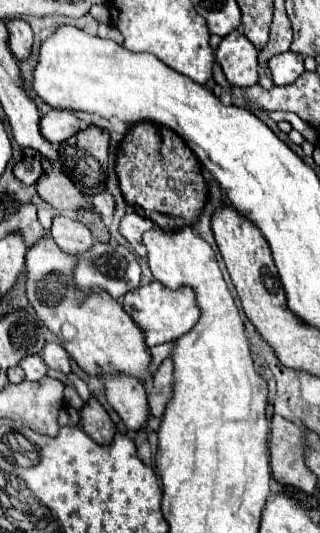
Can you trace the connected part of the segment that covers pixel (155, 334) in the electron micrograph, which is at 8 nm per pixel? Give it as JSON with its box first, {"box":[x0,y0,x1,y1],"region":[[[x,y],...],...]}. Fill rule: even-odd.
{"box":[123,281,201,347],"region":[[[151,281],[147,285],[141,285],[133,291],[129,291],[123,297],[123,309],[131,315],[131,319],[143,329],[143,333],[147,335],[147,347],[155,347],[161,343],[169,343],[179,339],[181,335],[189,333],[193,329],[193,325],[199,321],[201,317],[201,309],[197,305],[197,297],[195,291],[187,285],[179,287],[179,289],[169,289],[157,281]]]}

